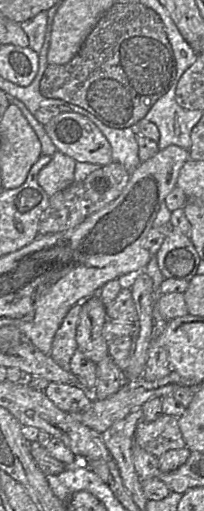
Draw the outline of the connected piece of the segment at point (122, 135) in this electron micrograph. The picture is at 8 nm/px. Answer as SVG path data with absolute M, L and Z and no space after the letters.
M91 115L90 120L98 127L111 146L112 161L132 172L140 164L138 158L137 134L134 126L117 129L104 125Z

